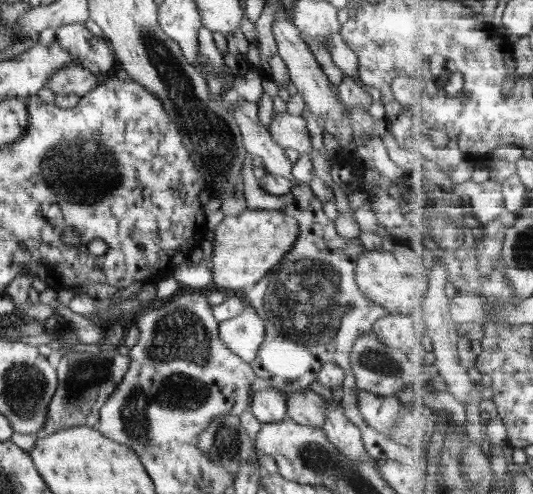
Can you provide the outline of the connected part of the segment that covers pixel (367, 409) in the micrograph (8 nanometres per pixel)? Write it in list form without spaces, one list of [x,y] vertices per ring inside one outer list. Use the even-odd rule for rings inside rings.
[[[362,389],[355,393],[362,418],[382,434],[392,434],[402,402],[396,396],[380,396]]]

